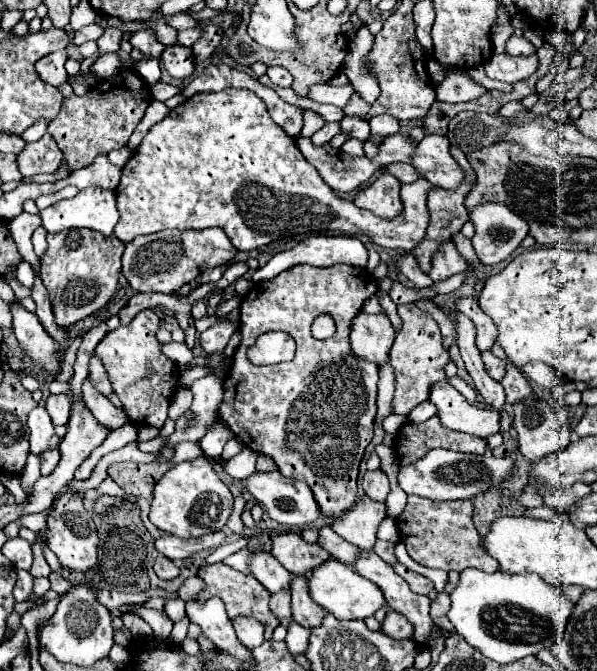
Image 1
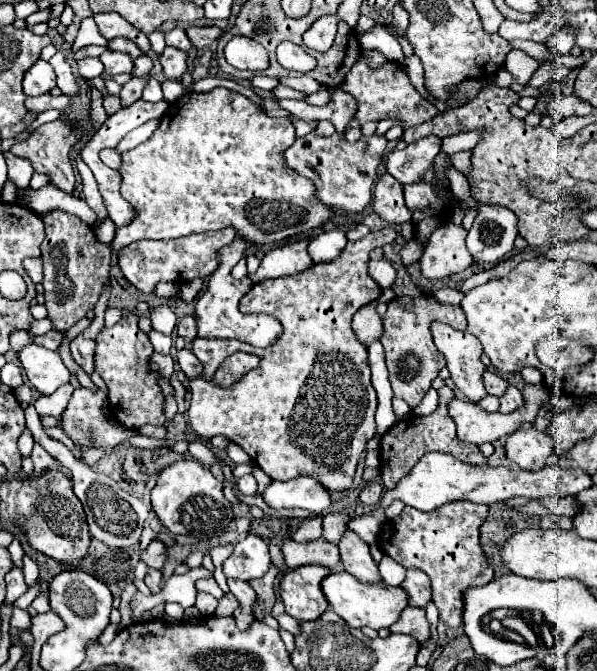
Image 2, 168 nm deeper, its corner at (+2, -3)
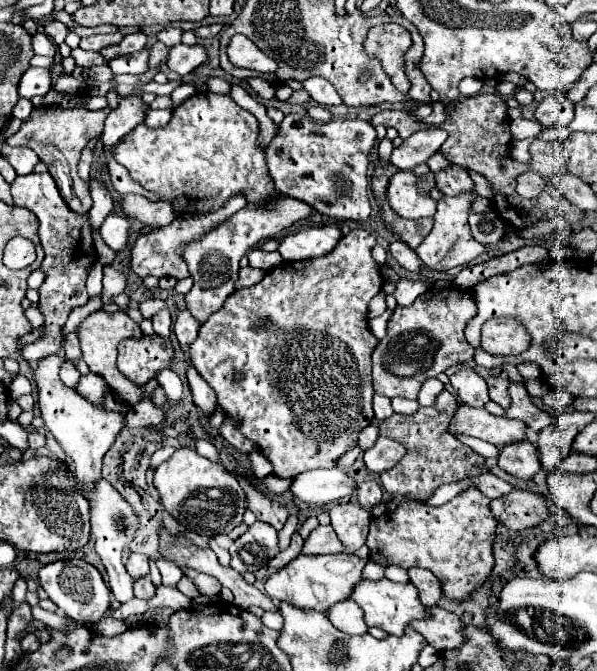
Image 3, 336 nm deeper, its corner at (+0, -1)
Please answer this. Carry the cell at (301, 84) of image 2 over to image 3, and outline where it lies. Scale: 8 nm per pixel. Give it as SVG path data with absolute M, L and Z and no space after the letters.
M311 77L303 83L305 91L311 95L311 99L323 107L329 105L341 105L341 97L337 95L337 91L333 89L333 85L321 77Z

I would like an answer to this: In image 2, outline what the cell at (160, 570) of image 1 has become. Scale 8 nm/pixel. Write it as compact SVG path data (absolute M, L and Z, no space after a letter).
M149 569L149 571L147 571L145 583L147 583L147 587L149 587L153 593L159 593L159 591L161 591L161 577L163 577L163 573L161 573L159 569Z

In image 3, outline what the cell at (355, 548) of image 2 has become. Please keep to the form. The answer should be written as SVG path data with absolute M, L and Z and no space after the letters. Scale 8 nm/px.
M347 501L347 503L333 505L329 509L329 517L337 537L347 547L347 553L353 555L365 543L371 513L367 509L361 509L361 505Z

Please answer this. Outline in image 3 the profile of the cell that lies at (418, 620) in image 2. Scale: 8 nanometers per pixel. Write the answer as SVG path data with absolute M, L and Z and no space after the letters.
M431 607L429 613L431 613L429 619L411 623L411 627L415 631L419 631L427 639L429 645L433 645L439 653L457 649L459 645L463 645L463 641L465 641L463 629L465 627L455 613L445 611L441 607Z

